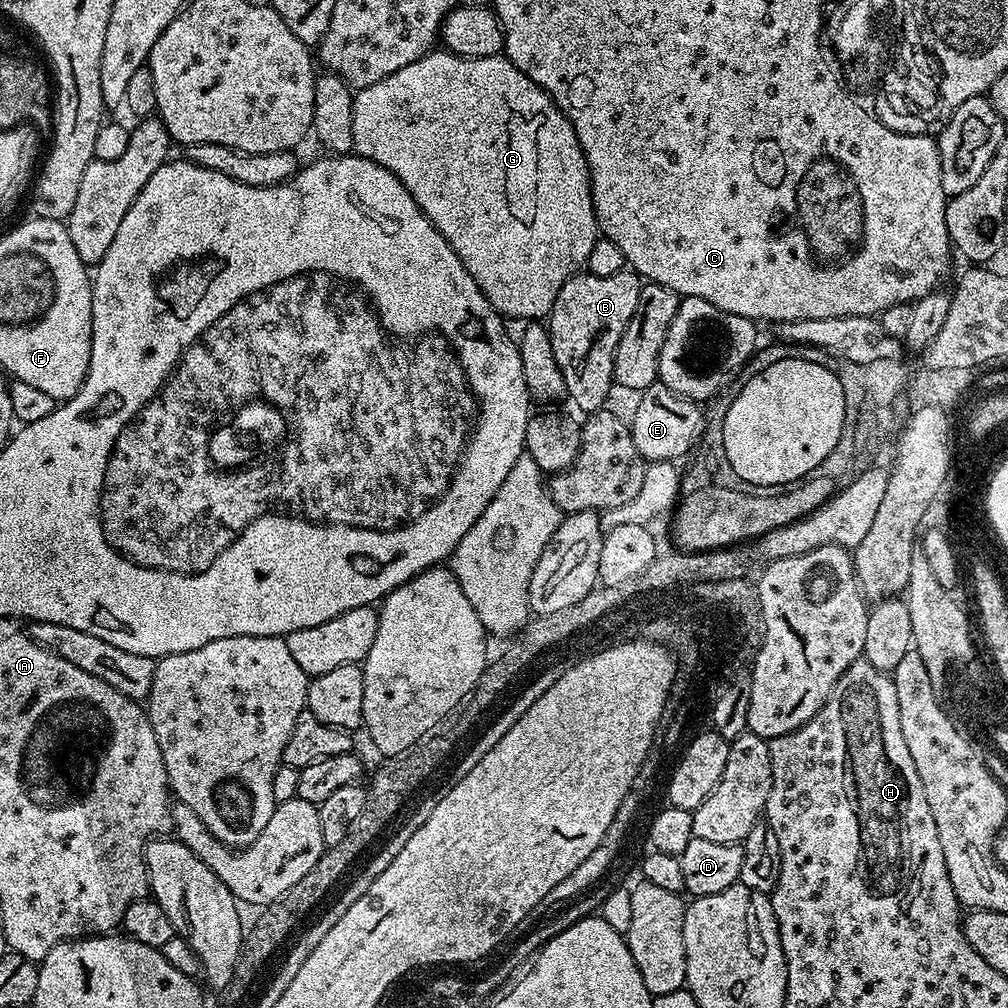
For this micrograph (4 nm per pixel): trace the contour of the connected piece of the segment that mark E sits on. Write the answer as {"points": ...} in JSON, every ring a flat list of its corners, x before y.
{"points":[[659,382,639,393,636,413,630,419,632,441,638,454,648,462,676,462,692,448,700,432,701,405,694,400,680,396,674,390]]}

